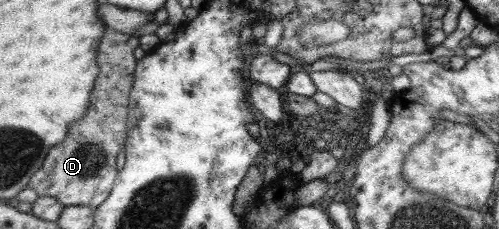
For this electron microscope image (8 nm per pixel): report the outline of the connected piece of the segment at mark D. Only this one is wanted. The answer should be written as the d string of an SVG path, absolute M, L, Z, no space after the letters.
M107 27L103 41L100 43L97 61L100 67L94 88L90 95L90 104L82 120L69 125L64 144L53 146L44 159L42 168L36 171L29 180L29 188L38 193L38 197L51 197L66 206L92 206L95 210L108 199L119 173L116 169L118 152L125 147L127 139L127 104L135 81L137 59L134 50L139 46L137 35L128 35Z

